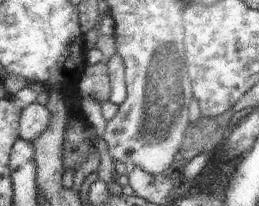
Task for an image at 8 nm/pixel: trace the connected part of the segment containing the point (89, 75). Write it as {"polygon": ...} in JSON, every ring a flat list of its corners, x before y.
{"polygon":[[106,59,95,65,87,65,83,76,78,77,80,98,91,96,99,103,110,100,112,80]]}

